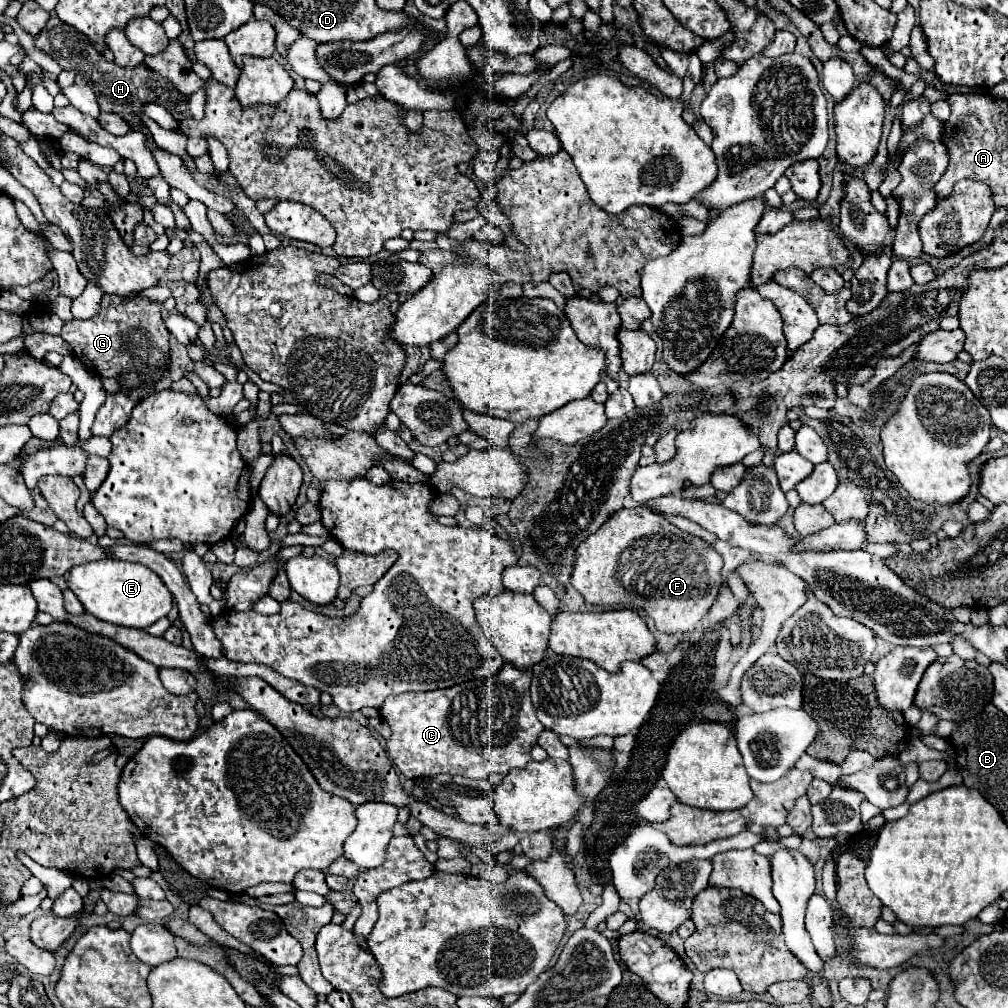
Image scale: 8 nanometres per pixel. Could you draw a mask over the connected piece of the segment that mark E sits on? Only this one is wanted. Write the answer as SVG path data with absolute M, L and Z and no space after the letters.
M101 559L101 561L77 565L69 571L67 583L69 583L69 589L83 603L87 613L113 625L145 629L157 619L167 617L167 613L173 607L173 595L165 587L161 577L157 577L149 567L141 563Z

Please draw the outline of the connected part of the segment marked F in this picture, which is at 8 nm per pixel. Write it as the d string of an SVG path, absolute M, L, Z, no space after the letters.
M645 505L615 511L597 533L589 535L575 553L575 569L571 573L573 587L593 605L623 605L639 609L655 621L661 633L691 631L695 623L711 609L721 589L723 557L711 547L711 543L685 533L671 525L663 515L651 511Z

